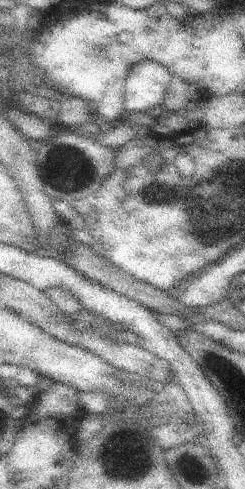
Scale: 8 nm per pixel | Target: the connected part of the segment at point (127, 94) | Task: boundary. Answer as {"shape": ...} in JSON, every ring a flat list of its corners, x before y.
{"shape":[[149,58,137,62,125,82,123,103,127,113,145,112,163,105,171,81,172,74,163,64]]}

